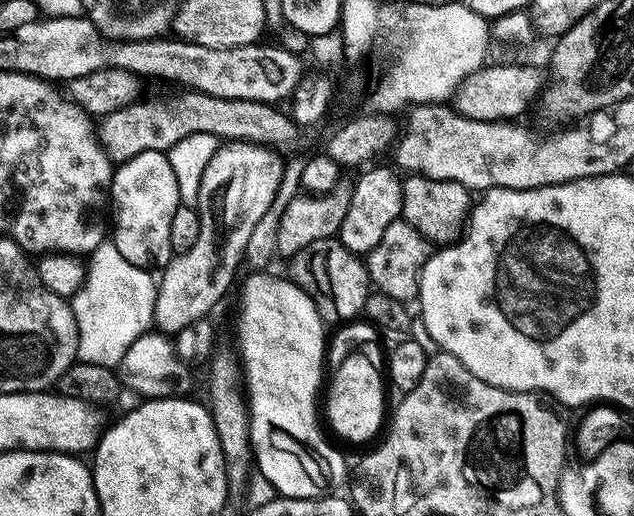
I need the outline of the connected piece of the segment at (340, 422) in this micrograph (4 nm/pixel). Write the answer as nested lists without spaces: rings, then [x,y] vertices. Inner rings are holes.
[[[357,351],[343,360],[342,365],[335,369],[331,376],[332,382],[329,385],[327,382],[326,393],[328,389],[328,421],[332,424],[333,431],[344,441],[370,440],[379,431],[380,424],[382,424],[382,429],[386,421],[386,413],[384,417],[384,385],[386,386],[386,381],[382,376],[382,370],[374,367],[368,359]]]

